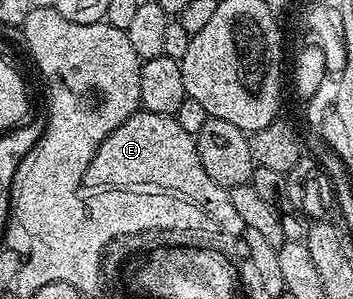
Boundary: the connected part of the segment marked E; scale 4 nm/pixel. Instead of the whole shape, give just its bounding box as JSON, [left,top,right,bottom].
[82,110,247,238]

